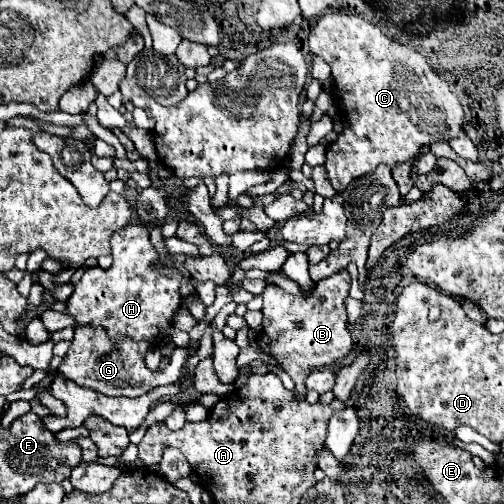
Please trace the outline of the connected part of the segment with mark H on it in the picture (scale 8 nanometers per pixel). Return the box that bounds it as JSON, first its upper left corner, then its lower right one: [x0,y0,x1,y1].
[66,224,190,340]

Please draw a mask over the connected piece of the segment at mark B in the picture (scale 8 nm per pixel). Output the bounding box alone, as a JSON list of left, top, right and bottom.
[258,268,354,400]

